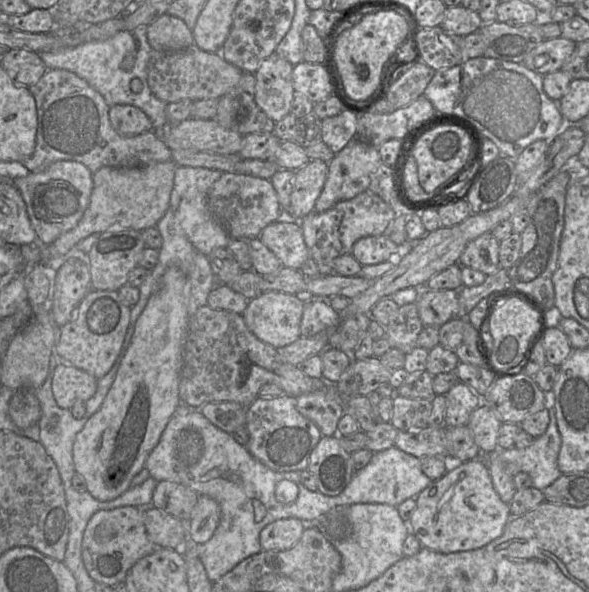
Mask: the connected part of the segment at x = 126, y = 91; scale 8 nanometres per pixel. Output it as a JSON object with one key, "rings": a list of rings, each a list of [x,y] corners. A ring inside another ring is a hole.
{"rings":[[[139,25],[133,30],[123,30],[105,41],[93,41],[62,51],[39,53],[48,69],[65,69],[78,75],[98,91],[109,107],[117,104],[128,104],[140,108],[152,121],[155,128],[168,128],[166,117],[167,103],[158,99],[150,90],[147,82],[147,67],[153,50],[147,39],[148,26]],[[129,53],[136,53],[135,63],[131,70],[125,71],[121,63]],[[139,78],[143,83],[140,93],[133,93],[130,82]]]}

